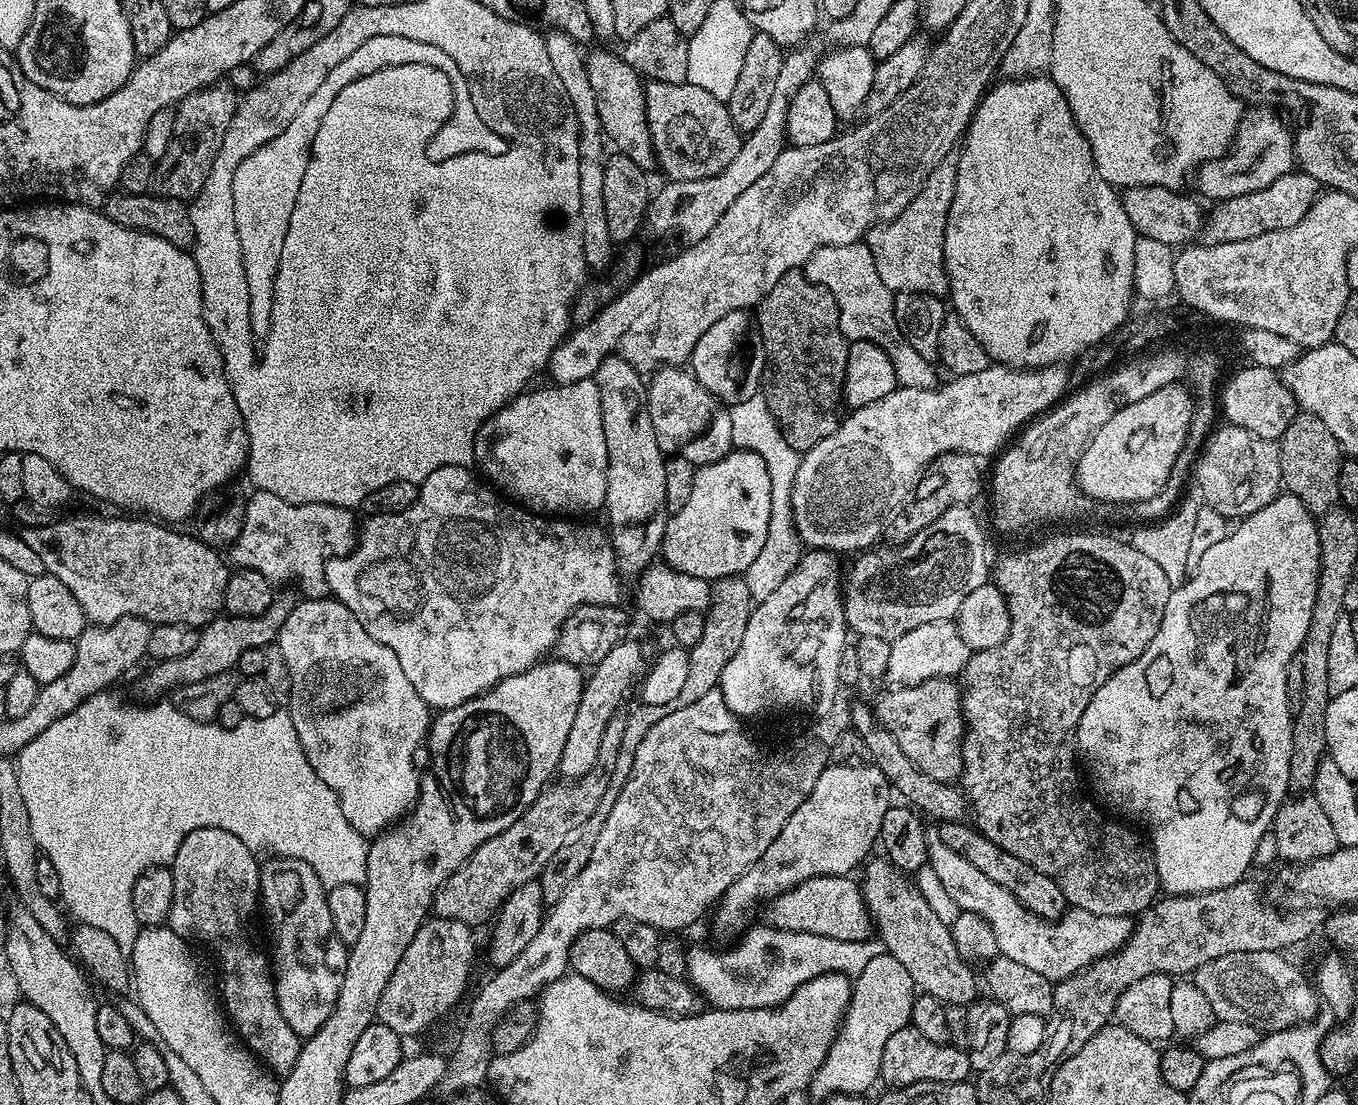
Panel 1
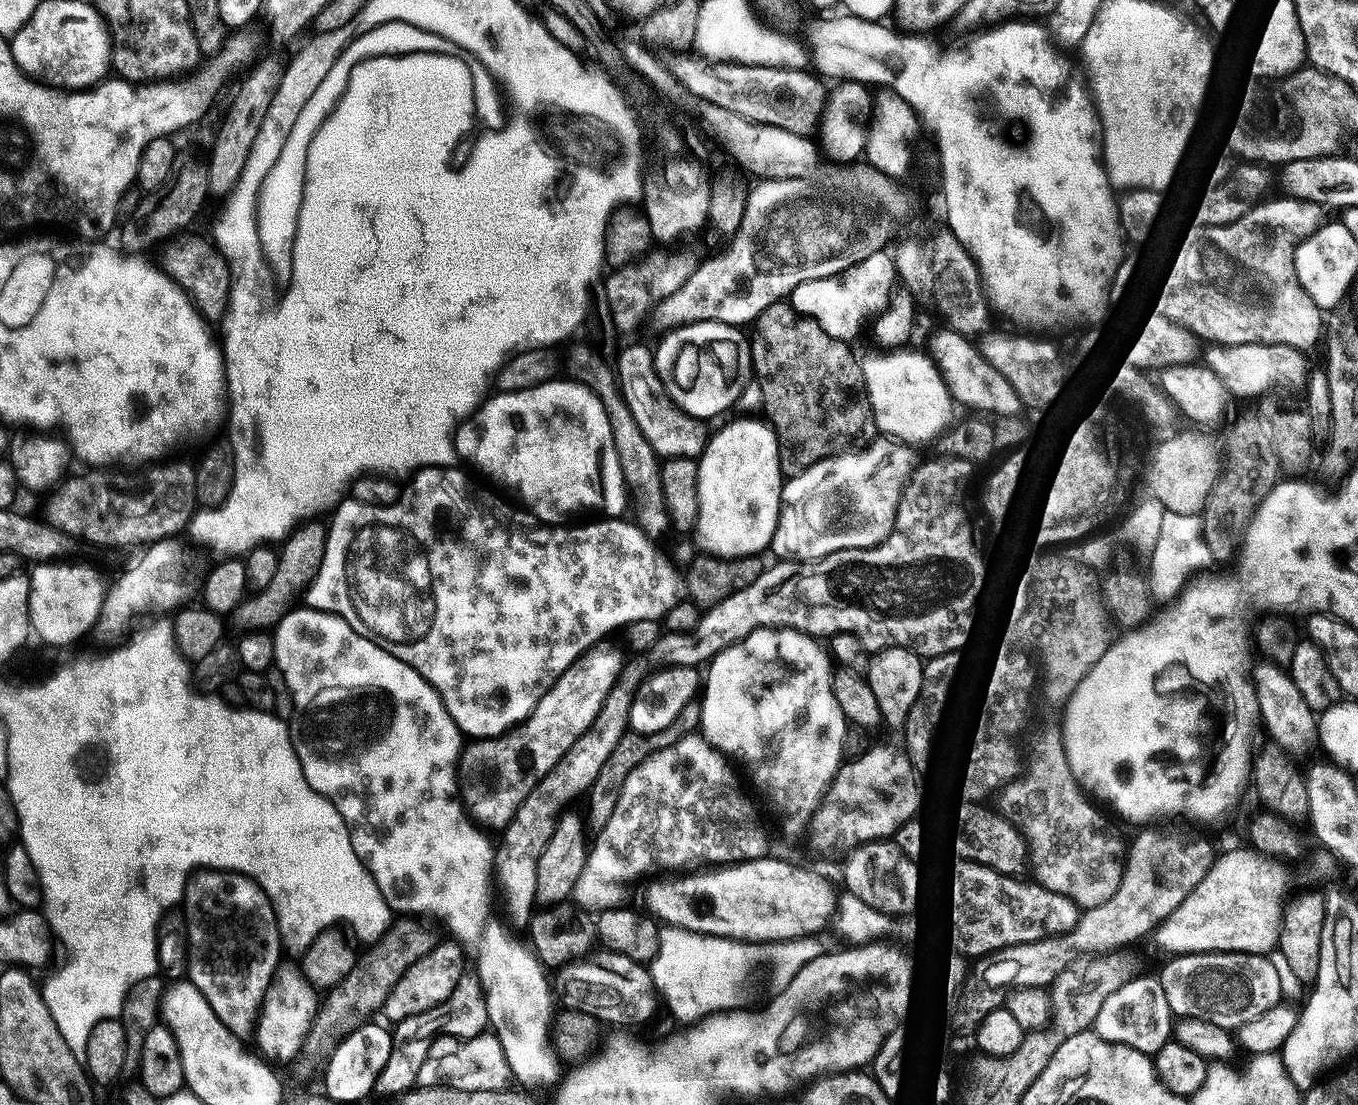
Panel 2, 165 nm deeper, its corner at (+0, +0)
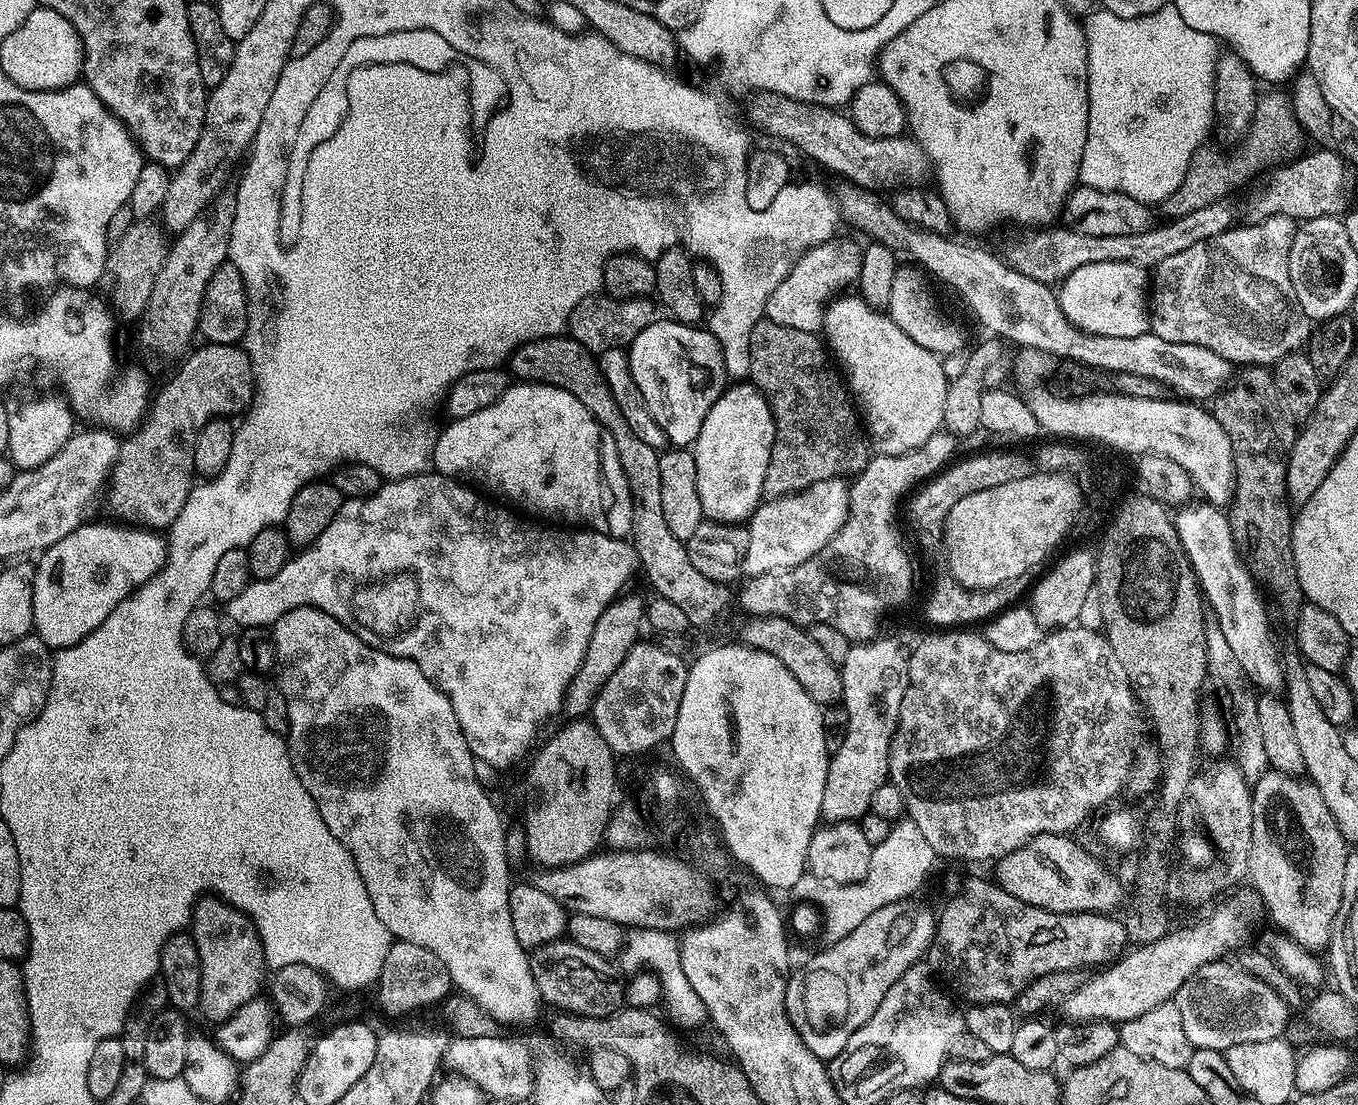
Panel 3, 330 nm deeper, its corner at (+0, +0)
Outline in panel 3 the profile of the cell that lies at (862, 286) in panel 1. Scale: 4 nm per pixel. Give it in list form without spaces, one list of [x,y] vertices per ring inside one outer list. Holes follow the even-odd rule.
[[[833,238],[817,242],[813,249],[804,249],[800,258],[792,263],[790,271],[777,280],[770,298],[764,303],[764,314],[778,326],[790,326],[790,330],[806,330],[819,333],[824,327],[826,303],[846,285],[855,285],[860,279],[861,245],[848,240]]]

